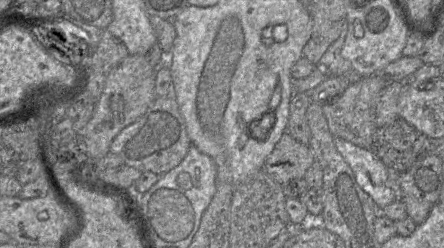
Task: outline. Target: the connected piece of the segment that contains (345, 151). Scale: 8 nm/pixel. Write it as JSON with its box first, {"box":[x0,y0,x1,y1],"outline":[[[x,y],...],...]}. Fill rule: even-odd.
{"box":[334,138,396,209],"outline":[[[334,138],[334,144],[351,168],[357,184],[380,209],[396,201],[394,192],[387,185],[387,168],[370,149],[341,138]]]}

